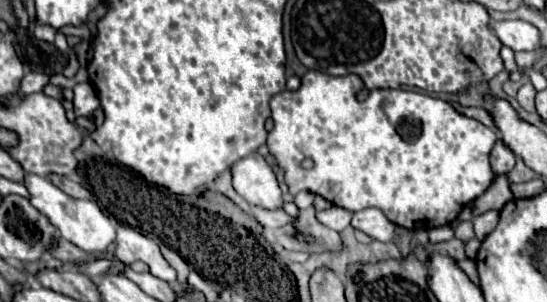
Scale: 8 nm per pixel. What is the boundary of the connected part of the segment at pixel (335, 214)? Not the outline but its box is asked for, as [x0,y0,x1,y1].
[316,205,352,233]

